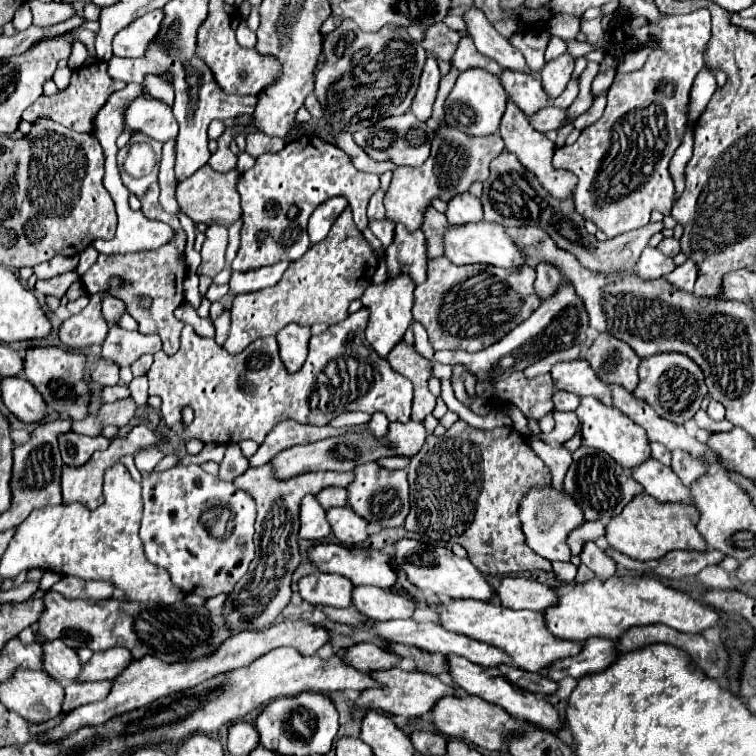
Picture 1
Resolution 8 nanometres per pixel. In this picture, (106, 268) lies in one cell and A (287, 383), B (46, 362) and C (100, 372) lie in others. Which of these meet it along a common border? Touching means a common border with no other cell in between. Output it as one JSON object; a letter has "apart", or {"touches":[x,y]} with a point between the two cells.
{"A":{"touches":[179,344]},"B":"apart","C":"apart"}

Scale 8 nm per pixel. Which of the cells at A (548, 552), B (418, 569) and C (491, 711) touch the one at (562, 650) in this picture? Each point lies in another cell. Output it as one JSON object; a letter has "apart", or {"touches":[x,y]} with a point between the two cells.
{"A":"apart","B":{"touches":[472,599]},"C":"apart"}

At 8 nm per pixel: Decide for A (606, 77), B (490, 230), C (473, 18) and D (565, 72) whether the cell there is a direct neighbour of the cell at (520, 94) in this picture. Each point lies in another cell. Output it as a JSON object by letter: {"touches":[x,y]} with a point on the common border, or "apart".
{"A":"apart","B":"apart","C":{"touches":[521,72]},"D":{"touches":[544,88]}}

